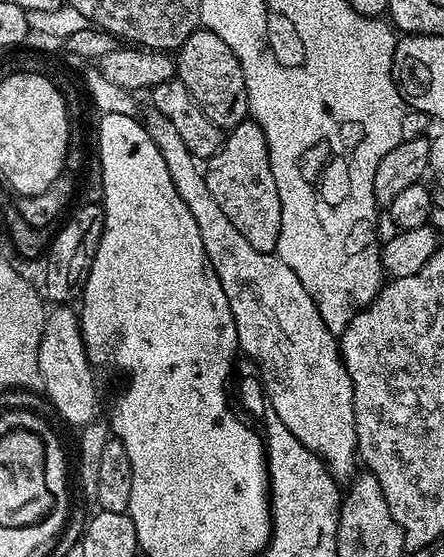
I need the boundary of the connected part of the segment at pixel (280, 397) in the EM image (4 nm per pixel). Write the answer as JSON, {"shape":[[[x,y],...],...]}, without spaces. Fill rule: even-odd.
{"shape":[[[150,109],[148,113],[143,118],[145,130],[151,140],[155,140],[159,152],[163,152],[163,160],[167,160],[167,172],[171,172],[171,180],[175,180],[175,192],[183,196],[183,202],[191,208],[191,216],[195,216],[195,224],[199,224],[199,236],[203,236],[207,260],[213,265],[215,276],[219,276],[219,284],[223,284],[223,292],[231,304],[240,353],[246,354],[257,365],[256,373],[261,379],[272,417],[287,424],[287,432],[291,432],[299,444],[320,456],[338,483],[348,483],[359,470],[357,425],[353,411],[353,385],[345,360],[341,357],[338,339],[327,328],[323,316],[319,316],[319,308],[315,300],[311,300],[307,288],[303,288],[299,276],[295,276],[295,272],[291,272],[291,268],[287,268],[276,253],[264,254],[251,248],[243,232],[239,232],[239,228],[223,216],[223,208],[219,208],[215,196],[211,196],[207,188],[198,159],[194,158],[187,144],[183,144],[179,132],[175,132],[175,124],[171,124],[171,120],[167,120],[167,116],[158,110]]]}

